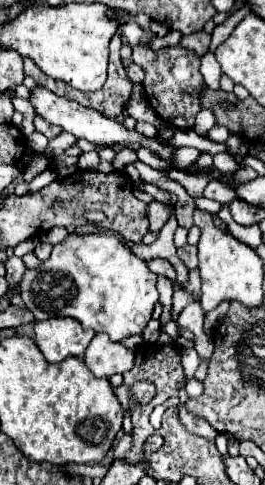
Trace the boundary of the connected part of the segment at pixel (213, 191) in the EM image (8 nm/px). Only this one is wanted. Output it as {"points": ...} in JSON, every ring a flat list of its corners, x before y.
{"points":[[212,180,212,182,206,186,204,196,206,196,206,198,212,198,212,200,218,200,220,204,230,204,230,202,234,200,234,188,232,188,232,186,226,186,226,182]]}

